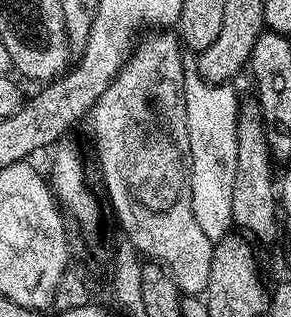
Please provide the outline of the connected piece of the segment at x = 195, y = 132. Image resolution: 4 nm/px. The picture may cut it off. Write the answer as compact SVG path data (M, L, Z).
M197 75L186 77L186 121L188 122L188 175L192 214L200 222L200 230L215 242L231 229L232 194L238 169L238 100L230 84L207 84Z

